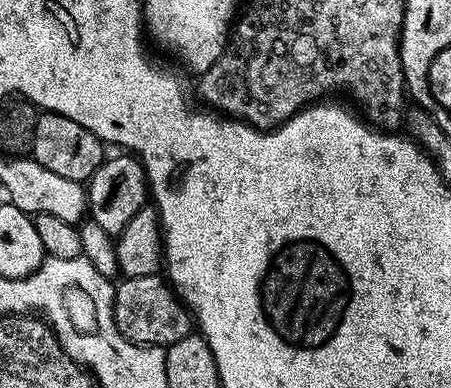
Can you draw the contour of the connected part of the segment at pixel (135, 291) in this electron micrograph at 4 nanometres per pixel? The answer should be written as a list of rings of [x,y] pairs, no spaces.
[[[163,275],[129,276],[115,285],[114,322],[127,340],[135,344],[167,346],[193,335],[194,320],[184,301]]]

